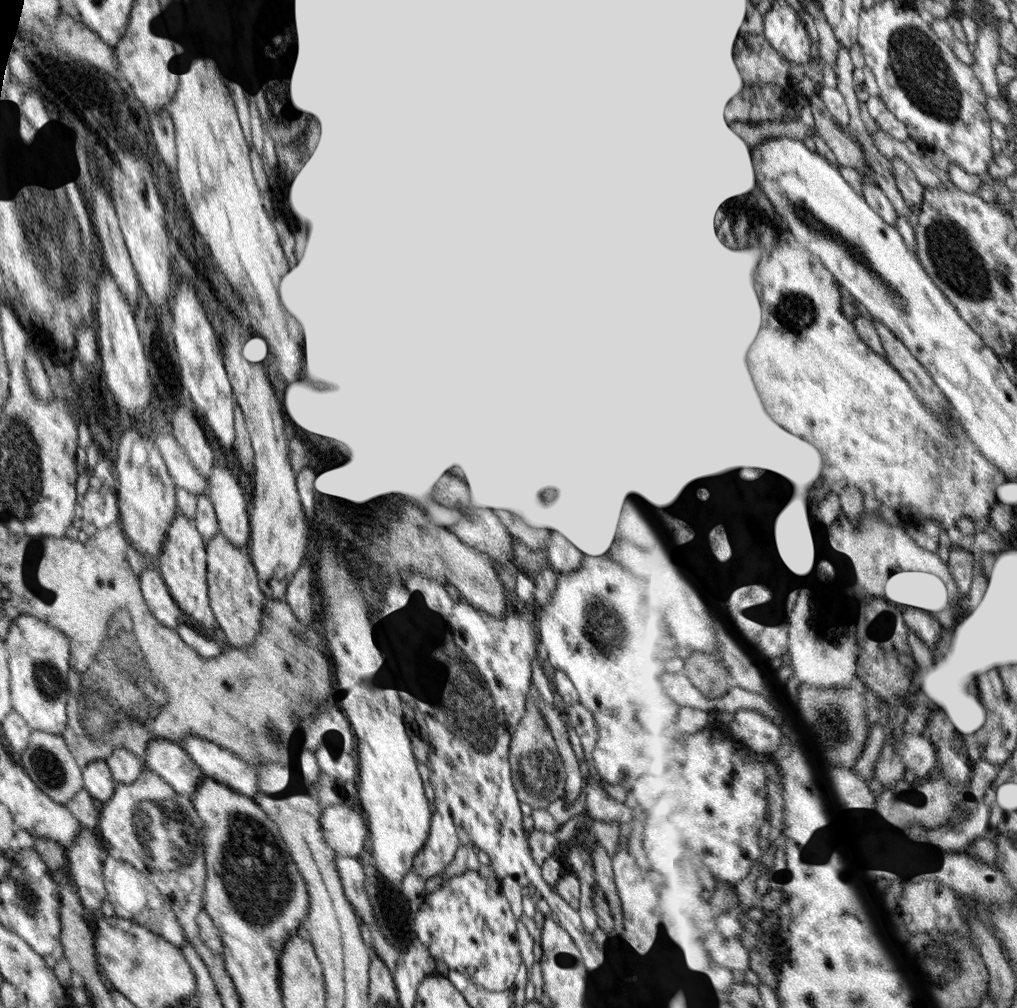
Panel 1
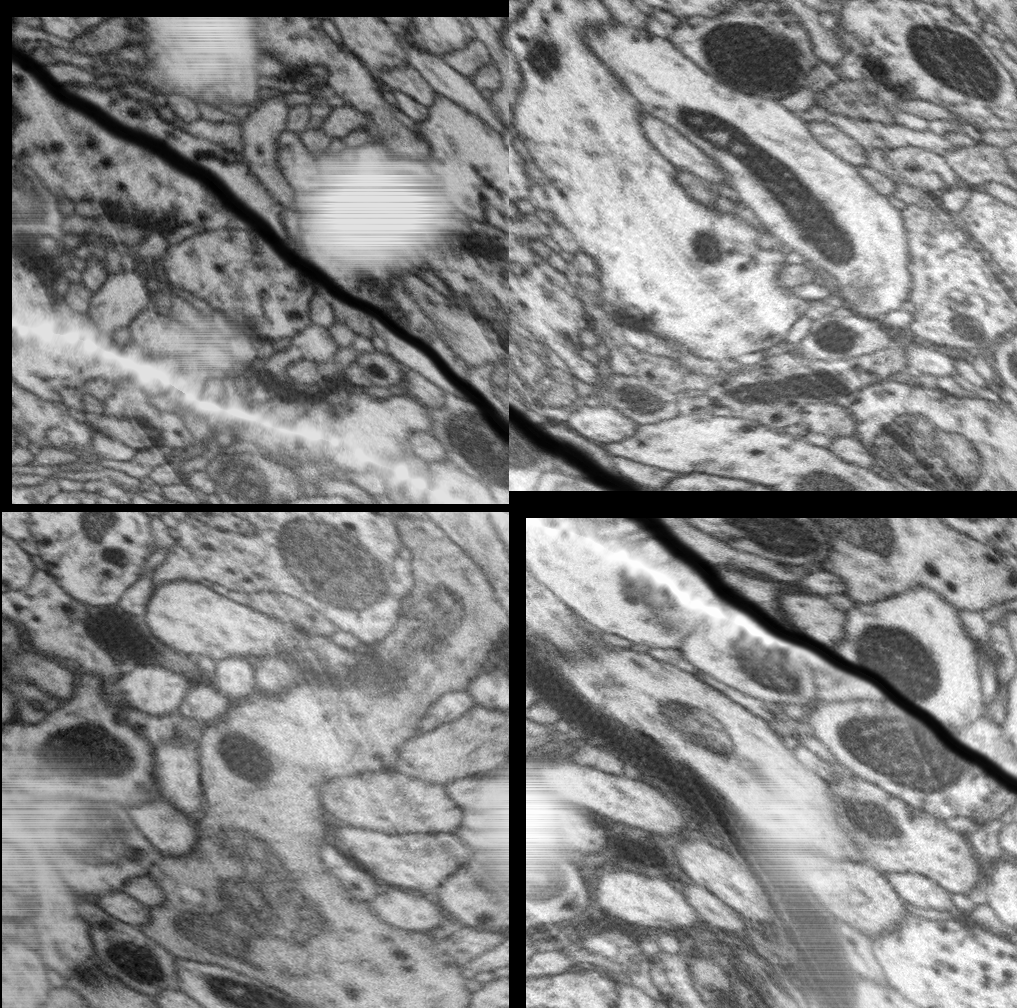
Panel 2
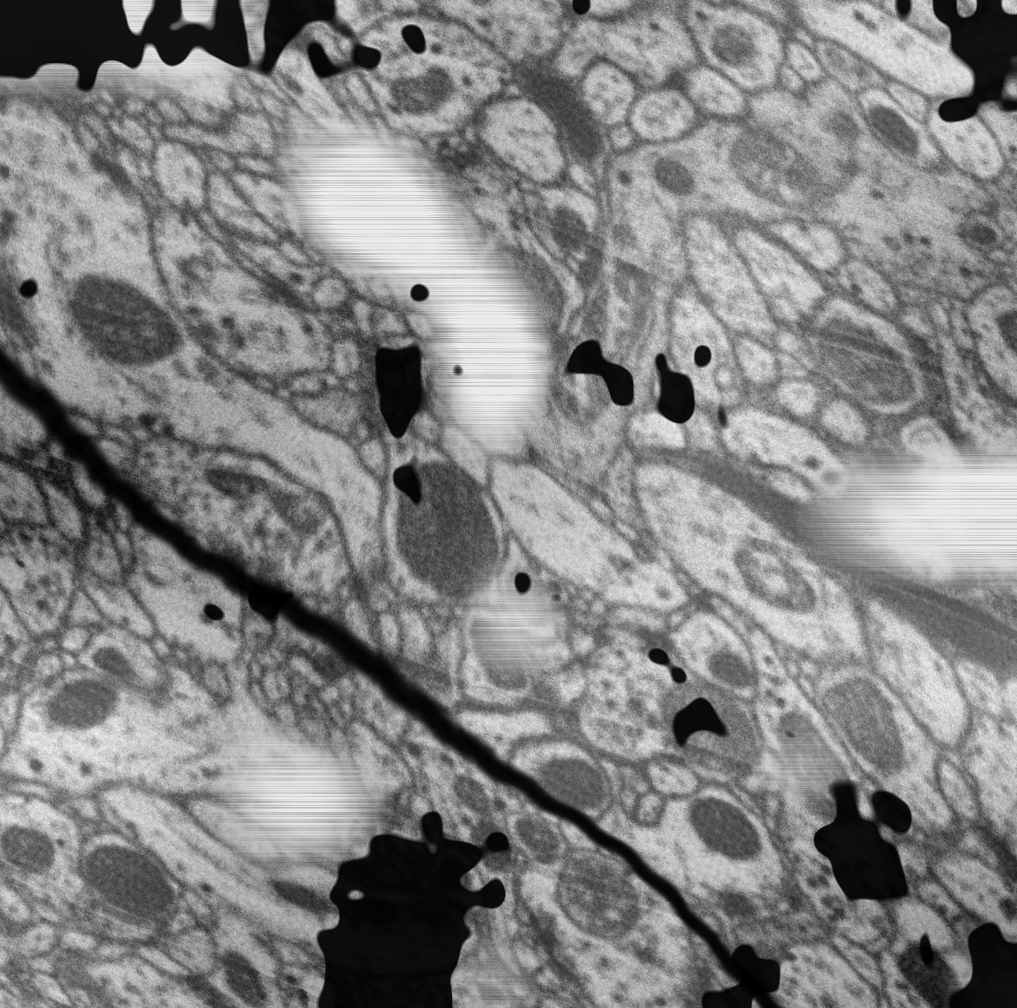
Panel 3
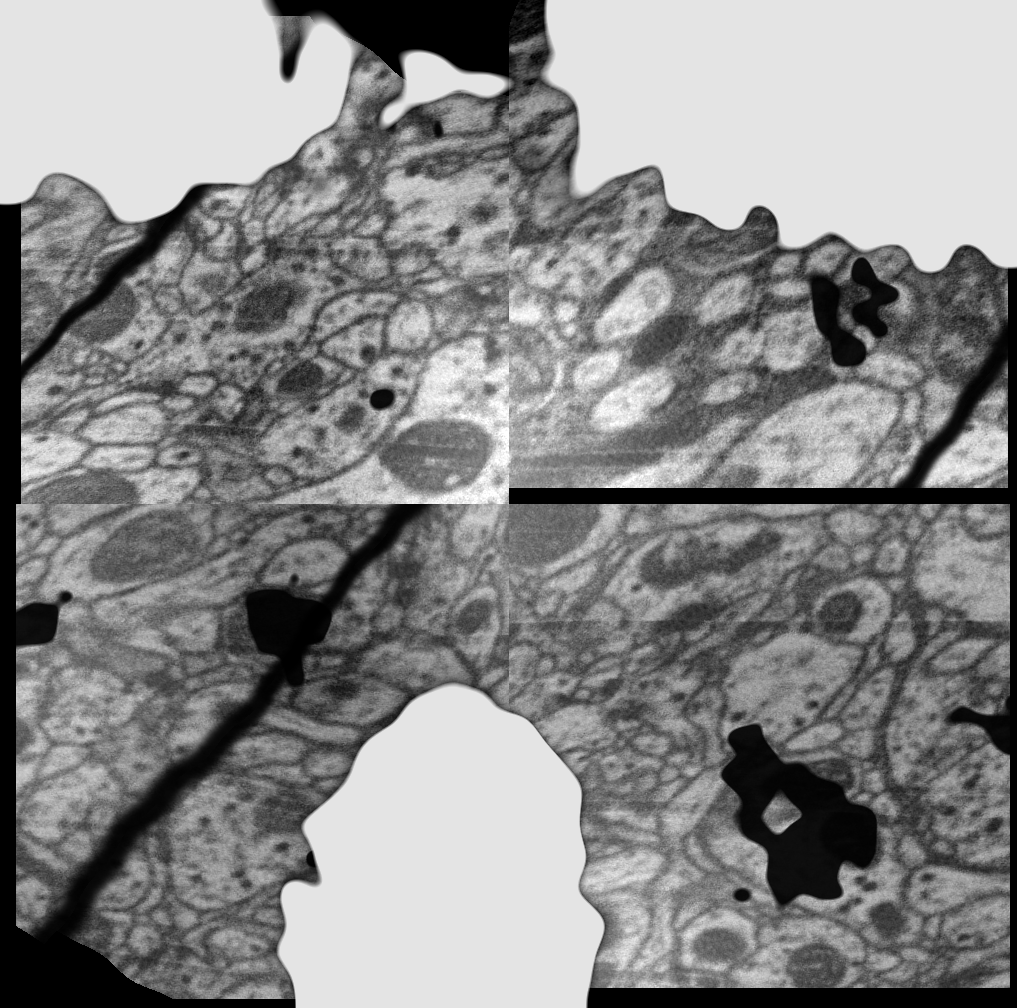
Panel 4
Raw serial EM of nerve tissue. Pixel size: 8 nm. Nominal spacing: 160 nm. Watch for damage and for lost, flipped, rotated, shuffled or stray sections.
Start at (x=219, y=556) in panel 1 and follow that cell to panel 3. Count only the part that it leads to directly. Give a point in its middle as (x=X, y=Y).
(x=715, y=266)

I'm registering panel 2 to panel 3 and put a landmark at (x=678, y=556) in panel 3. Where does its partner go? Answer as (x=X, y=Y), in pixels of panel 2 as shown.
(x=622, y=648)

